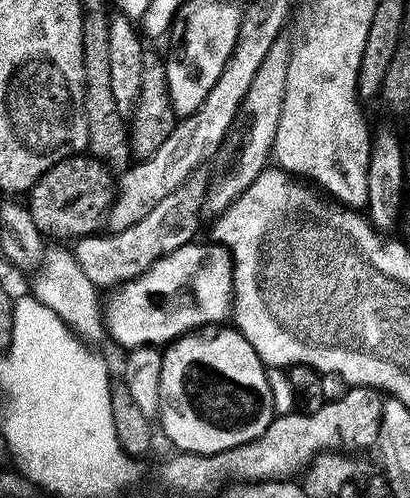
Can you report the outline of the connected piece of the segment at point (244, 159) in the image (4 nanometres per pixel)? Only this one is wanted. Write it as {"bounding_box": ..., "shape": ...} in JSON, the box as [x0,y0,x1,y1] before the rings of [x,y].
{"bounding_box":[203,36,292,215],"shape":[[[286,36],[277,37],[271,45],[267,55],[264,56],[263,64],[255,73],[251,87],[242,101],[242,112],[249,117],[249,129],[247,138],[241,147],[241,154],[235,161],[235,169],[227,172],[213,187],[206,190],[203,199],[204,208],[216,215],[224,211],[231,202],[254,182],[266,168],[272,154],[275,131],[278,130],[279,112],[282,111],[283,91],[286,89],[287,66],[292,53],[292,42],[286,40]]]}

